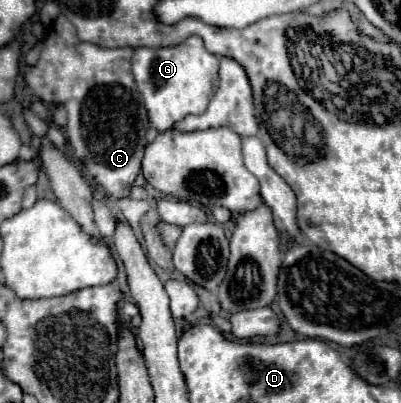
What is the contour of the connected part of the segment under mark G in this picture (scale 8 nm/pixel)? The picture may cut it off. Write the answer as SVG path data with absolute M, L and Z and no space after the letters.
M191 36L185 42L181 42L177 46L167 46L167 48L137 48L131 62L133 62L133 76L139 86L139 94L143 96L143 104L147 108L149 126L155 128L157 132L169 130L175 122L183 120L187 114L203 114L207 110L207 104L209 104L215 84L217 84L219 56L205 50L203 38Z

